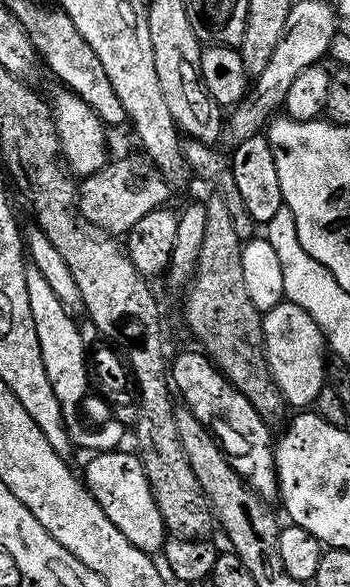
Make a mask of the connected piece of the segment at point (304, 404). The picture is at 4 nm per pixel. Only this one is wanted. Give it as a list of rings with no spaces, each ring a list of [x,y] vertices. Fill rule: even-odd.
[[[288,302],[276,304],[267,313],[264,313],[261,328],[265,331],[265,365],[269,368],[269,373],[273,375],[273,381],[277,384],[277,389],[281,392],[281,397],[286,405],[294,409],[305,410],[316,401],[319,390],[327,384],[327,345],[325,336],[321,332],[321,327],[312,320],[299,306]]]

